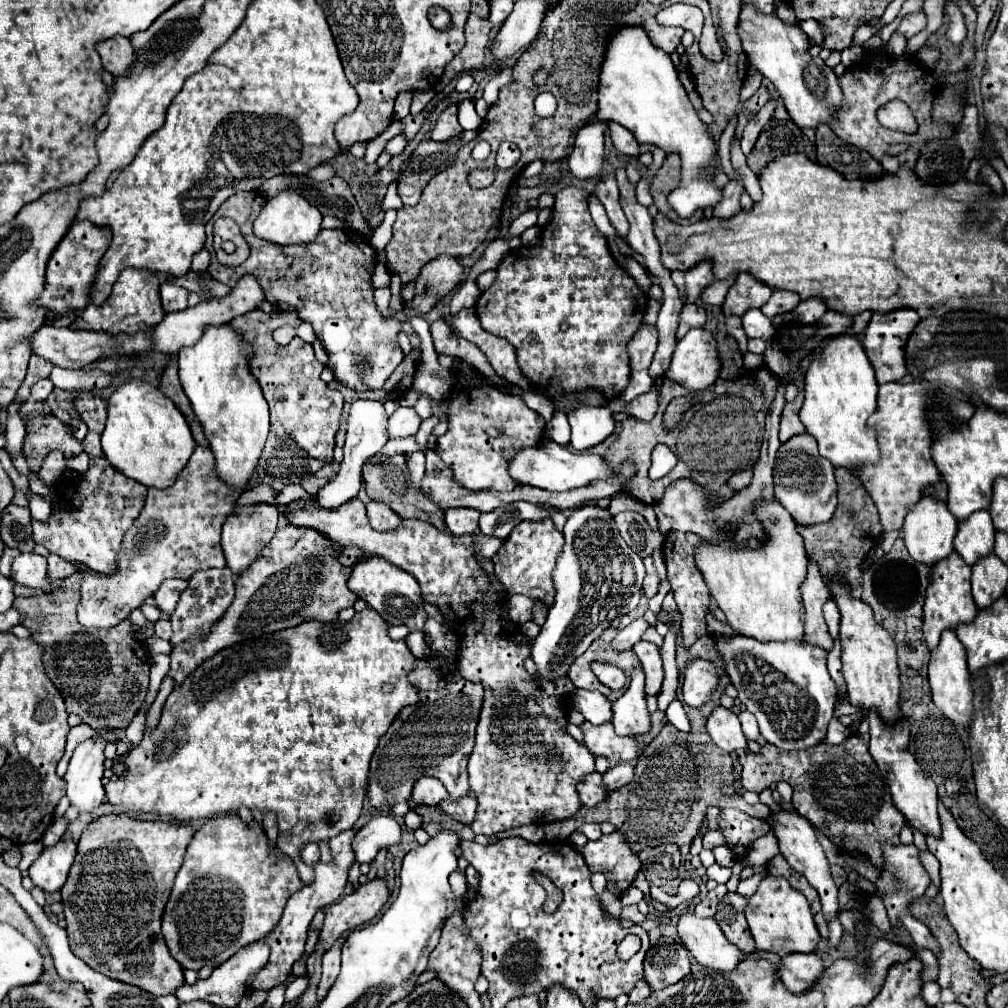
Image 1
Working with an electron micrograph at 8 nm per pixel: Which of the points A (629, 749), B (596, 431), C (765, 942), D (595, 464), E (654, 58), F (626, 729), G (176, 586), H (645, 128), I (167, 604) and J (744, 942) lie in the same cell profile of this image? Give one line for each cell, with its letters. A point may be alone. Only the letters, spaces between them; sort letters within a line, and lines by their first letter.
A
B
C
D
E H
F
G I
J

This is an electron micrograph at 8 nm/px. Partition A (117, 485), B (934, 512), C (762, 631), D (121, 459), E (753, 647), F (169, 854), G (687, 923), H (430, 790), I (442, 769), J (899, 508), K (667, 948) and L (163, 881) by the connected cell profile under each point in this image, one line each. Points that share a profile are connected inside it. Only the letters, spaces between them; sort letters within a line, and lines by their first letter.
A
B
C
D
E
F L
G
H
I
J
K

